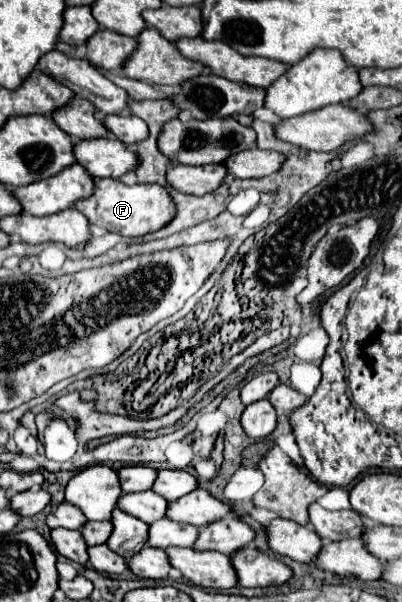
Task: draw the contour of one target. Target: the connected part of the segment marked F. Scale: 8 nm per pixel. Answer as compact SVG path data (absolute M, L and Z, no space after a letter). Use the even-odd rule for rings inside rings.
M93 178L95 190L89 200L77 200L75 208L83 212L89 222L121 234L121 236L143 236L147 232L163 228L175 214L175 204L167 190L159 184L133 184L127 186L113 178Z

